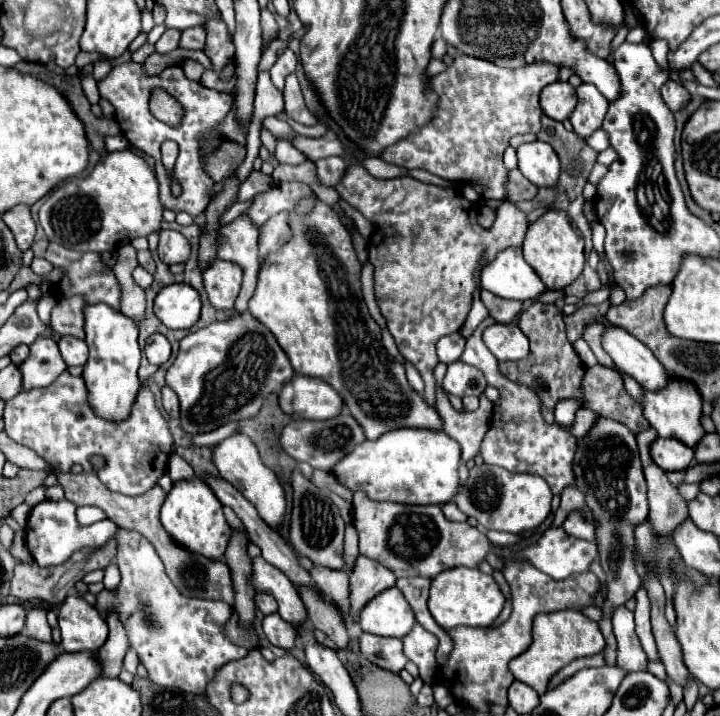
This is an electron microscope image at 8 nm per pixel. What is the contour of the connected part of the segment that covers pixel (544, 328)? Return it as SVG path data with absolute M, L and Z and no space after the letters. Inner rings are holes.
M544 302L532 304L528 310L524 310L520 314L518 328L530 340L530 354L518 362L500 362L498 364L500 374L516 384L522 384L522 386L534 390L536 396L540 398L544 420L548 424L552 424L556 402L562 398L580 396L580 380L582 380L582 372L586 370L586 366L580 362L572 344L566 340L562 310L558 310L554 304L544 304ZM560 330L564 330L564 338L562 338Z

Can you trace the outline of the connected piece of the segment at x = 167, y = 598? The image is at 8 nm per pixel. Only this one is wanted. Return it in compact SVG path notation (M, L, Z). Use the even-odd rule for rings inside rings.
M118 530L120 584L116 598L98 598L96 610L114 610L126 628L130 648L136 650L140 664L146 666L148 678L164 688L182 688L190 694L204 694L206 686L214 680L216 672L230 660L240 660L248 654L246 648L234 644L226 636L226 622L232 608L226 602L210 602L202 598L188 598L170 582L162 560L156 556L154 546L138 532Z

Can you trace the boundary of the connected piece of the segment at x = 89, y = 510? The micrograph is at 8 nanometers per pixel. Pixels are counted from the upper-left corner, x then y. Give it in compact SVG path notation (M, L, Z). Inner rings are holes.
M82 506L76 510L76 516L78 516L80 524L86 524L86 520L102 520L104 512L100 508L94 508L94 506Z

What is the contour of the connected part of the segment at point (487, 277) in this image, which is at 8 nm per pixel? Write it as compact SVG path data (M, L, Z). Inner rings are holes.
M510 246L496 254L496 258L482 268L482 288L500 298L530 300L546 288L538 274L526 264L522 248Z

